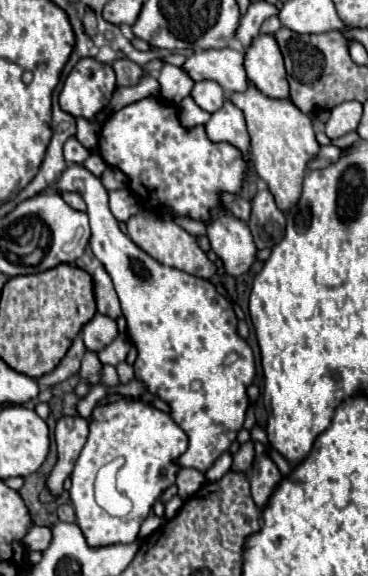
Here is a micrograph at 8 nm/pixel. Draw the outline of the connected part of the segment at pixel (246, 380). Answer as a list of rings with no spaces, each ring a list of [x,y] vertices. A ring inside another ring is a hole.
[[[68,165],[62,177],[52,185],[56,193],[80,193],[88,207],[90,219],[90,249],[94,257],[104,265],[110,273],[114,289],[118,293],[122,313],[128,323],[128,337],[138,349],[138,357],[134,361],[134,375],[136,379],[144,381],[152,393],[156,393],[162,401],[166,401],[172,409],[172,419],[186,431],[190,439],[188,451],[178,459],[182,467],[194,467],[202,473],[210,469],[210,465],[228,451],[230,443],[236,439],[238,431],[242,429],[244,415],[248,409],[248,395],[246,389],[254,379],[254,357],[252,349],[245,339],[236,333],[236,315],[230,301],[216,291],[216,287],[208,279],[200,279],[188,275],[180,269],[166,267],[142,251],[130,237],[126,237],[118,221],[108,209],[108,191],[104,189],[102,181],[86,171],[82,165]]]

